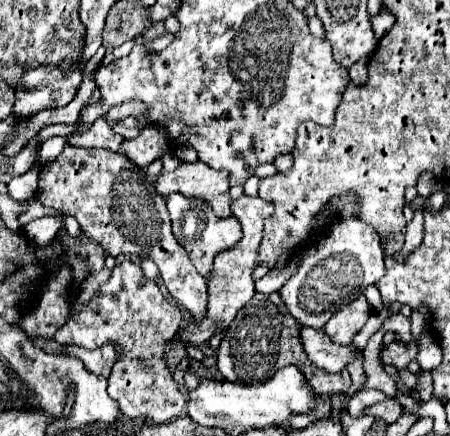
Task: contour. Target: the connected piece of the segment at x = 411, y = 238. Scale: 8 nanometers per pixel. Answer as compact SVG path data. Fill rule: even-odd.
M421 210L414 212L414 217L406 226L403 249L395 254L397 262L403 262L421 244L424 237L424 215Z

